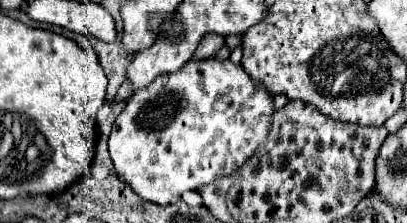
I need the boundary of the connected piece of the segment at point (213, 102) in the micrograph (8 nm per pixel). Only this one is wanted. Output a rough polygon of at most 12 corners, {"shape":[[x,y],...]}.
{"shape":[[229,59],[137,89],[109,135],[171,205],[265,141],[273,95]]}

